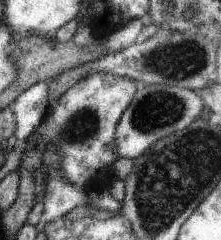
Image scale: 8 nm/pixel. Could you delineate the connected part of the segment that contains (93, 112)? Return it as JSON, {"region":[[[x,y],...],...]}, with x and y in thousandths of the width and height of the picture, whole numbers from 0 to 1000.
{"region":[[[466,300],[367,325],[231,433],[217,483],[158,542],[167,575],[118,579],[95,608],[158,608],[167,625],[186,625],[195,658],[213,608],[240,600],[276,633],[267,725],[285,733],[285,750],[376,775],[394,800],[475,800],[520,750],[502,692],[543,658],[520,625],[534,613],[534,517],[557,467],[588,446],[615,375],[602,333],[493,317]]]}

